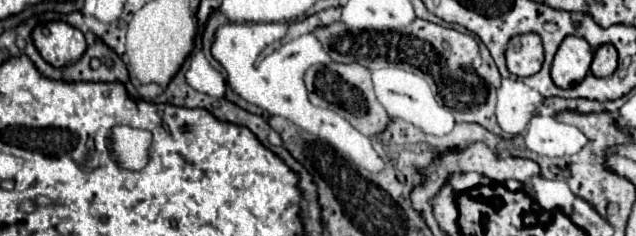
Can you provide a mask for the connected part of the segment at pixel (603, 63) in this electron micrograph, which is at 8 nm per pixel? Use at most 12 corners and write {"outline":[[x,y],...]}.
{"outline":[[614,45],[596,49],[592,73],[608,77],[618,67],[618,53]]}

